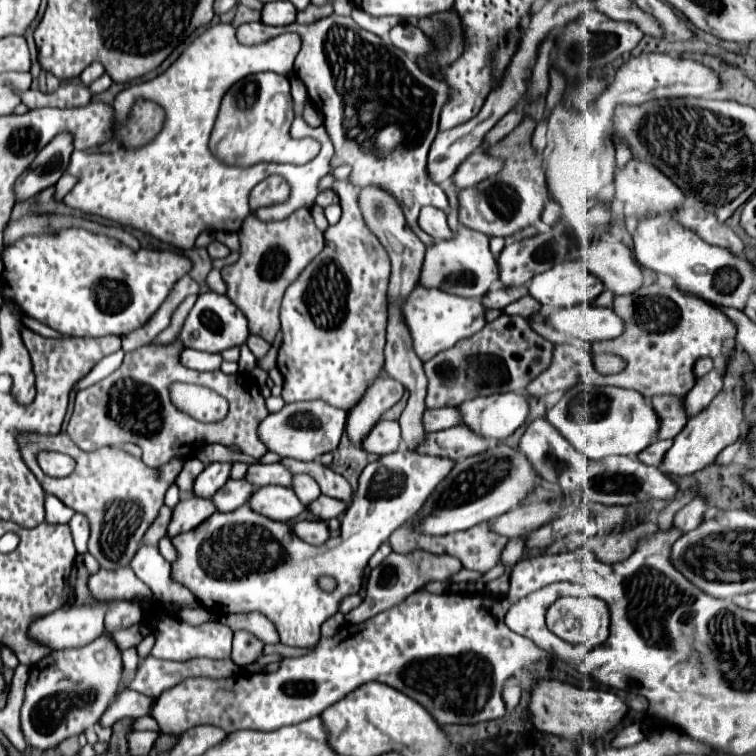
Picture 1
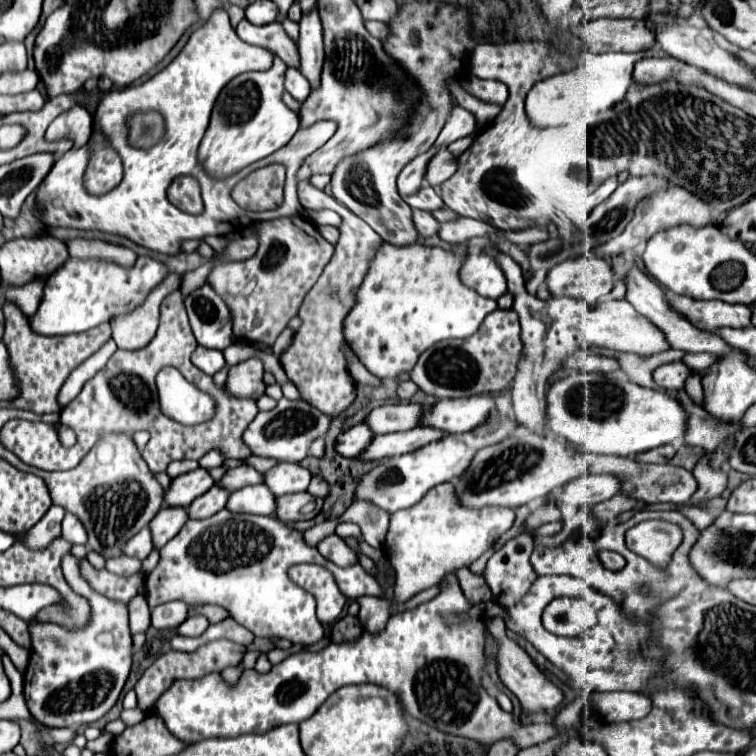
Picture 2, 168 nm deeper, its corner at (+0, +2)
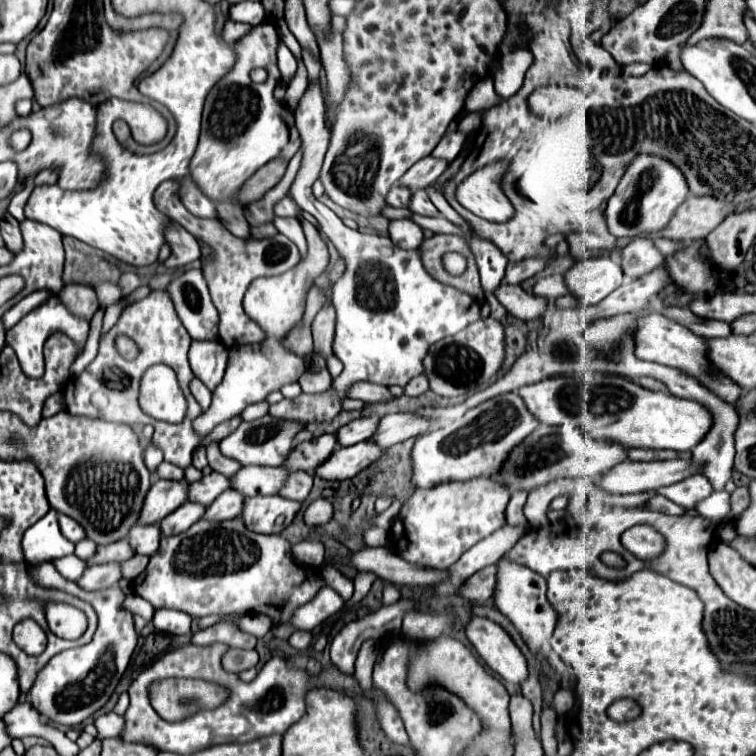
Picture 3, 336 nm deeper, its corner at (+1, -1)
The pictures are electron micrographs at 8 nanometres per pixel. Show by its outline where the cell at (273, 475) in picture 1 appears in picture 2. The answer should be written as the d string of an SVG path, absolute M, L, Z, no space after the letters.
M240 465L240 467L234 467L234 469L228 469L224 473L224 477L220 481L216 481L218 487L226 489L226 491L236 491L240 487L246 487L246 485L256 485L256 483L262 483L262 473L246 467L246 465Z

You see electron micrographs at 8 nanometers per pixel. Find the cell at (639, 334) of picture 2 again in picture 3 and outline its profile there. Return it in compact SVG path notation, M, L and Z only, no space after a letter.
M647 314L647 316L643 316L641 326L635 328L633 340L635 340L635 356L639 360L647 360L647 362L657 362L657 364L679 368L679 370L687 372L689 376L695 376L699 382L703 382L709 390L713 390L717 396L721 396L729 404L735 404L737 398L741 396L741 388L737 384L733 384L731 380L723 378L721 374L711 374L709 372L705 338L693 334L685 326L677 324L675 320L665 318L661 314Z

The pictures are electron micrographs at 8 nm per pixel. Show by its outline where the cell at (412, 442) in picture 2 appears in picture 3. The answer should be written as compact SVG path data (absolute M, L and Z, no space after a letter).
M371 440L353 444L347 448L339 448L335 450L335 454L331 454L327 462L319 466L317 474L325 480L347 480L359 474L361 470L365 470L375 460L379 460L385 452L387 448L381 448Z

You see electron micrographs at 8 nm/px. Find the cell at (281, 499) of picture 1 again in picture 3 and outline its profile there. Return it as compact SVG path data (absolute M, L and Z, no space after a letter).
M225 490L221 494L221 498L217 498L211 506L207 506L205 518L213 520L213 522L221 522L221 520L233 520L241 514L245 506L245 496L237 490Z

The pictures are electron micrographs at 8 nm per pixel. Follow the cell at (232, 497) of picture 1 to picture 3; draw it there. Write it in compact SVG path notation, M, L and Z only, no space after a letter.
M185 502L183 506L179 506L173 514L169 514L161 522L163 536L173 536L173 534L181 534L181 532L189 530L189 526L193 526L195 522L199 522L203 518L205 510L207 510L207 506L201 506L199 502Z

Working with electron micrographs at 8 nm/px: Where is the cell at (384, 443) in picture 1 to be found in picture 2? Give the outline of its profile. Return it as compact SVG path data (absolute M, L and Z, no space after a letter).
M360 423L360 425L354 425L354 427L346 429L344 433L340 433L334 449L342 457L358 457L372 437L374 437L372 431L364 423Z

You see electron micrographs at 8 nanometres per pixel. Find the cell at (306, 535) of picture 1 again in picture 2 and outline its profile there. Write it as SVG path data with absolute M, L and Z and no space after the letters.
M336 533L330 535L330 537L326 537L326 539L322 539L318 543L318 551L322 553L322 557L330 559L338 567L350 567L350 565L354 565L354 563L360 561L358 553L342 537L338 537Z

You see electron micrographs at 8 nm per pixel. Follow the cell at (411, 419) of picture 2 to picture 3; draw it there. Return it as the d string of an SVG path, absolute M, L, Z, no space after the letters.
M361 416L361 418L341 426L337 432L341 446L353 446L357 442L369 440L377 432L379 420L381 420L381 416Z

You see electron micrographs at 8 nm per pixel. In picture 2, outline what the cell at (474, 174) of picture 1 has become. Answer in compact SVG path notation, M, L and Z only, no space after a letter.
M442 149L438 151L438 155L434 155L430 161L428 161L428 167L426 167L426 181L432 185L432 187L438 187L442 185L446 179L450 179L450 175L454 175L458 167L458 161L456 157L448 151L448 149Z

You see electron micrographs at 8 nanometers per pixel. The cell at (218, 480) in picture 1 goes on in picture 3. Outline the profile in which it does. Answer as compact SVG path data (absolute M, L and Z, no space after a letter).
M157 480L143 504L143 512L139 518L139 524L155 524L161 522L165 516L169 516L173 510L177 510L185 500L189 498L189 482L169 482L169 480Z

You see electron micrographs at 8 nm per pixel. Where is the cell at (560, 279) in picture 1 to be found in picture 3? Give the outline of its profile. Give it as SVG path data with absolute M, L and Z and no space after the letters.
M609 256L585 258L565 272L565 284L583 304L597 304L623 282L621 266Z

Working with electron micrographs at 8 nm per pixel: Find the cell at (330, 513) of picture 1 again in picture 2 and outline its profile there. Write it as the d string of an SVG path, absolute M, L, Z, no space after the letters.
M308 492L290 493L290 495L276 497L276 519L282 523L308 519L308 515L304 515L300 509L310 502L316 503L317 512L322 509L322 498L314 498Z

